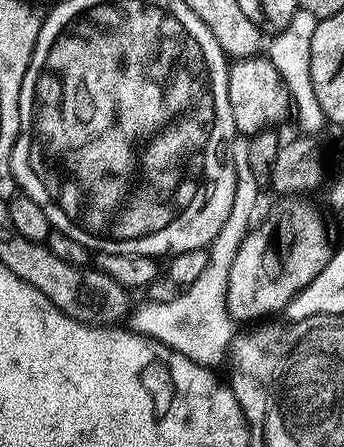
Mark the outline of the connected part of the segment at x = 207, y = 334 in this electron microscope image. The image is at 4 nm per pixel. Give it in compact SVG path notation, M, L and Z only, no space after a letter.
M247 136L236 137L229 151L229 160L234 164L236 173L234 203L231 205L230 214L226 217L222 229L209 243L205 270L188 288L181 290L180 295L172 301L141 300L133 311L131 308L126 321L129 330L139 335L149 336L176 352L182 353L196 364L211 368L218 366L219 362L221 364L227 358L228 347L236 333L235 320L229 313L229 306L226 305L226 295L229 292L229 271L242 241L253 226L254 218L252 217L256 211L258 194L260 194L254 173L250 170Z

